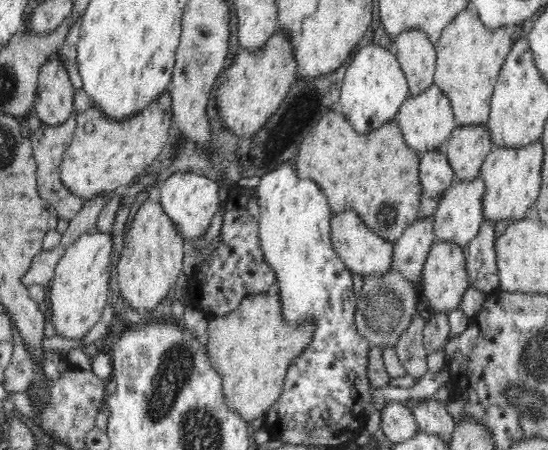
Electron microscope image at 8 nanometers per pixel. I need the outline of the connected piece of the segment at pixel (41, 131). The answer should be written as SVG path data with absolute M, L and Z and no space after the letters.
M73 111L72 114L70 114L70 118L68 118L64 124L60 124L60 126L48 126L47 124L42 123L42 125L31 134L31 145L37 164L36 185L38 185L38 193L40 193L40 197L42 197L45 202L48 202L50 203L50 206L53 206L59 218L68 221L71 221L78 212L81 211L81 207L83 206L83 200L74 196L63 185L60 176L64 151L68 148L68 145L74 136L76 117L77 113Z

